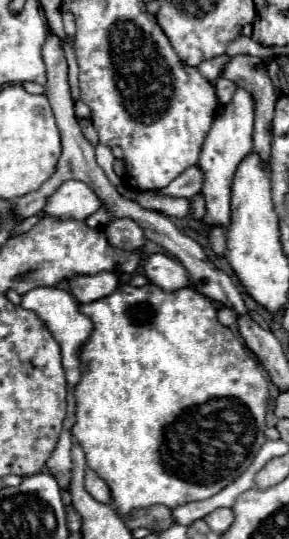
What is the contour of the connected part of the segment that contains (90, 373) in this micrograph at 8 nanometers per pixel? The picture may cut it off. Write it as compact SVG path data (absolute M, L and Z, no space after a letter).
M121 284L113 294L101 300L79 304L79 310L93 320L93 332L79 354L83 374L81 374L79 384L75 386L77 404L75 404L75 424L71 428L71 434L83 446L85 456L87 456L87 466L95 470L109 484L117 512L125 516L133 508L147 508L151 504L165 504L169 508L175 508L179 504L211 498L217 492L221 492L229 482L235 482L251 466L255 454L267 442L263 430L265 430L269 384L265 376L261 374L259 364L251 358L245 346L233 336L233 332L227 326L223 326L217 320L217 310L213 302L207 296L201 296L193 288L181 288L177 292L163 292L155 284L145 284L141 288L135 288L131 284Z

